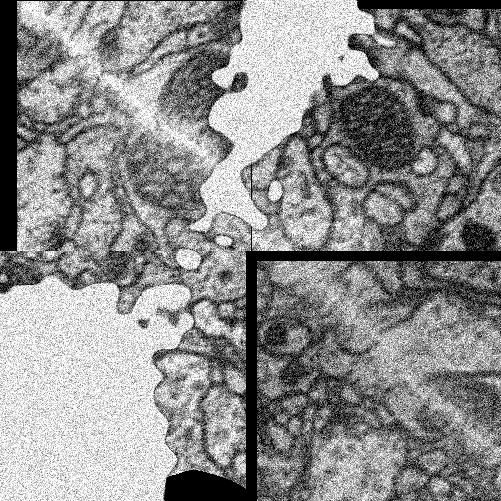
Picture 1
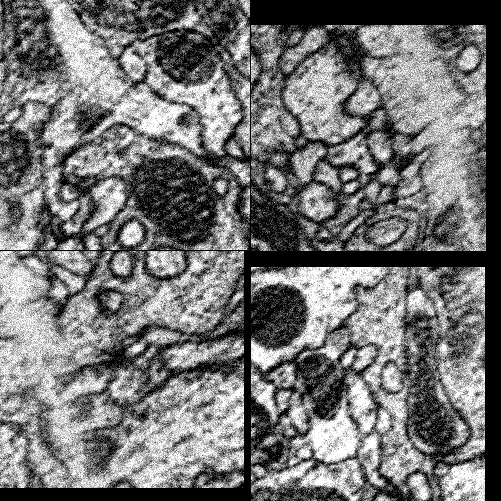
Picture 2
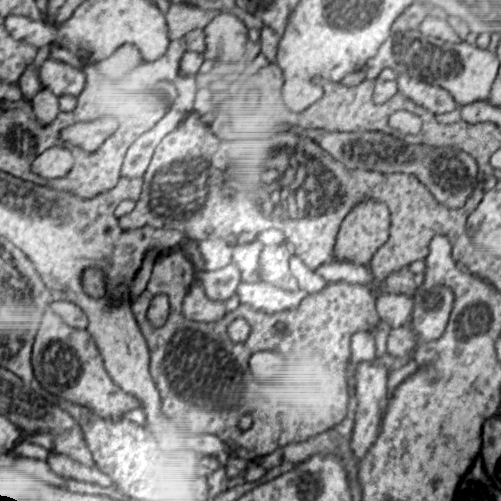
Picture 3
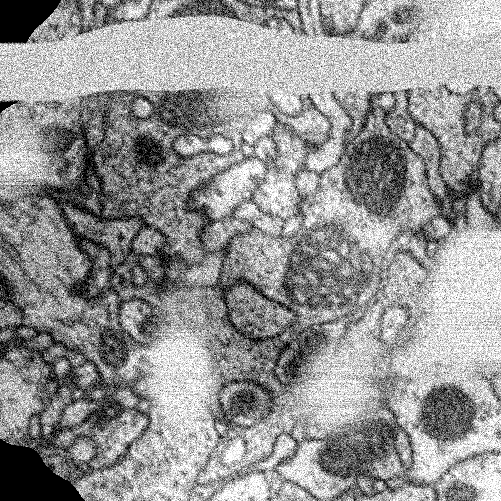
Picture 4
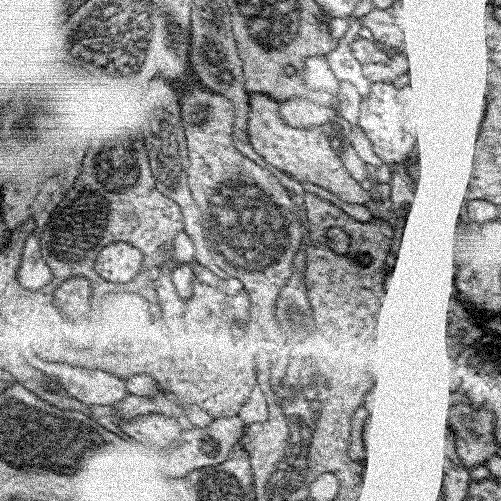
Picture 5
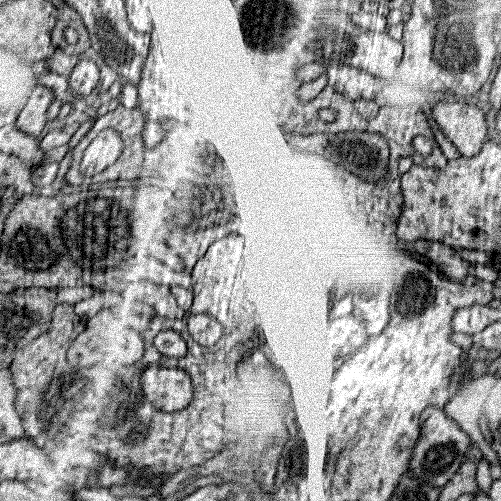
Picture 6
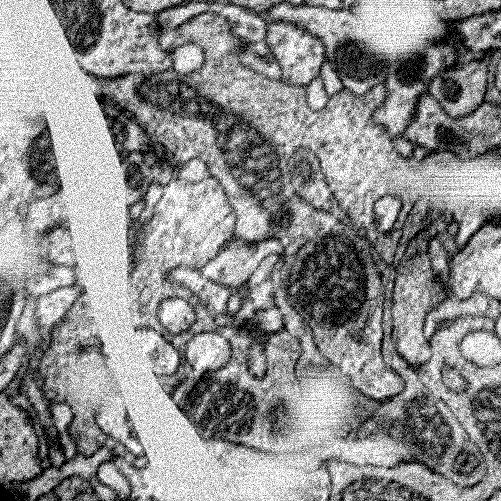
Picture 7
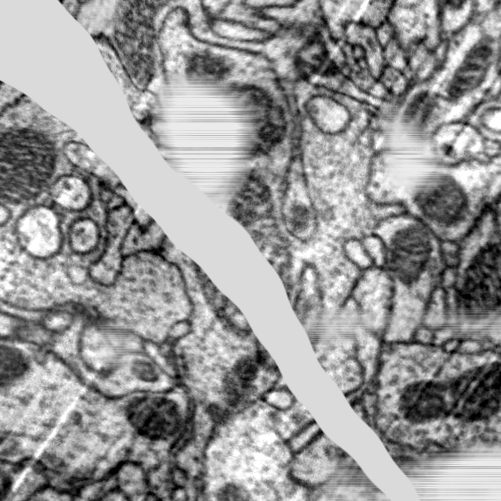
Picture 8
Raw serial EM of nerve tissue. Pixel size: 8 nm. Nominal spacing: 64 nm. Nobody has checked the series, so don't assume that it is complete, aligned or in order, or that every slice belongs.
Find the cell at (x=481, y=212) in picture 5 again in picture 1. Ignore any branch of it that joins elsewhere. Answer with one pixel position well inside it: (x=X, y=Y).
(x=46, y=100)

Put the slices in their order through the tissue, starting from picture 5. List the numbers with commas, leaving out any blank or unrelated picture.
5, 7, 8, 6, 2, 3, 4, 1

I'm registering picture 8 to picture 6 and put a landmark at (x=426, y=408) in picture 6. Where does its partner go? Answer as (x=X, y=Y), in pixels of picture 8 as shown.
(x=40, y=460)

